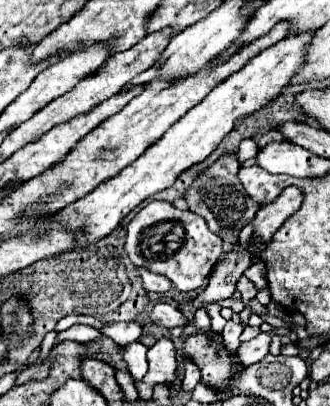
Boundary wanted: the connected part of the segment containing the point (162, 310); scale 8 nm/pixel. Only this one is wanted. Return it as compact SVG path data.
M168 302L154 304L154 308L150 310L150 318L156 326L164 326L164 328L174 328L174 326L186 324L186 318L182 316L182 312L178 308L170 306Z

